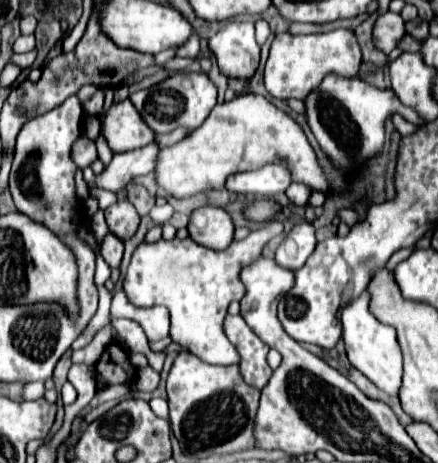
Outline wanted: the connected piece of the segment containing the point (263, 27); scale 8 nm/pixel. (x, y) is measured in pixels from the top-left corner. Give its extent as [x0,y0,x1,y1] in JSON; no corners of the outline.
[255,19,270,47]

